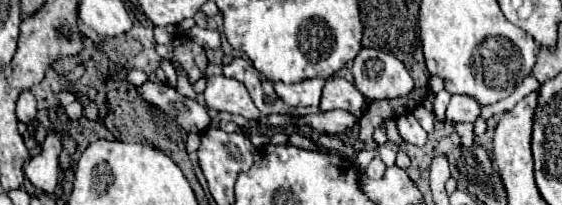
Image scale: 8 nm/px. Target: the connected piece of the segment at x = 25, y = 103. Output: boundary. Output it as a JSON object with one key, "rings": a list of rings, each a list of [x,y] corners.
{"rings":[[[22,92],[18,102],[16,102],[16,116],[22,124],[28,124],[36,118],[36,98],[32,96],[32,92]]]}

